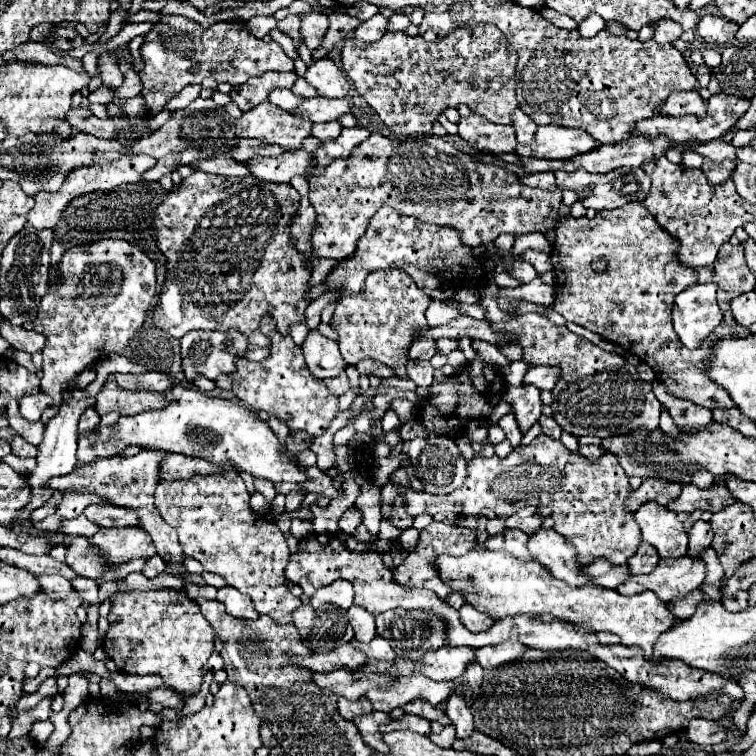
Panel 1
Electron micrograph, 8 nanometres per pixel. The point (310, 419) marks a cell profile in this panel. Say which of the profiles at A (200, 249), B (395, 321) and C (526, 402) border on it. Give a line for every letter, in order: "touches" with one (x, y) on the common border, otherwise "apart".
A: touches (256, 360)
B: apart
C: apart

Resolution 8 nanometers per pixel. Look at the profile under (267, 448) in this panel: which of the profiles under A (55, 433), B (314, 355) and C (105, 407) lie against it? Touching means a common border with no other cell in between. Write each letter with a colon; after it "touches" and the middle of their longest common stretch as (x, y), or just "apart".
A: touches (76, 449)
B: apart
C: touches (154, 409)

